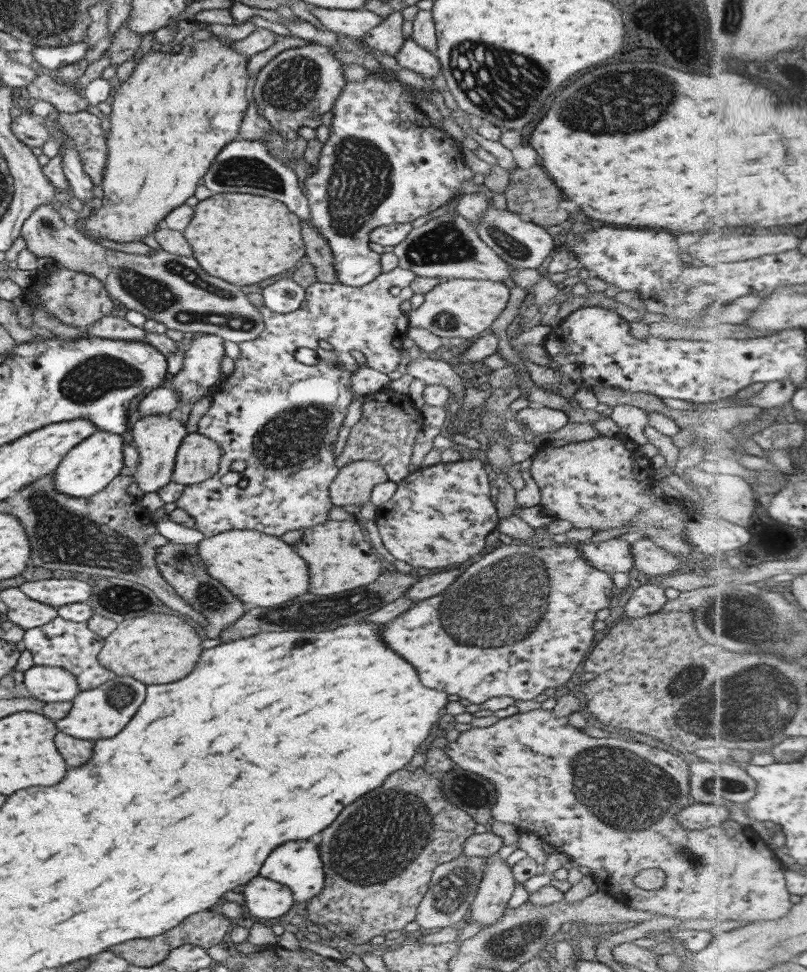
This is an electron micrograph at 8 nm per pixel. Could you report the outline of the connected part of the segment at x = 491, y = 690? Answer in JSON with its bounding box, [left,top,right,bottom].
[382,542,614,704]

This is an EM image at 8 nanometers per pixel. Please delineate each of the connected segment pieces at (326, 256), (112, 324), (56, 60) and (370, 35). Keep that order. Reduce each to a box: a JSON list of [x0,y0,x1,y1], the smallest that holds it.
[[299,220,338,284],[85,313,146,342],[28,41,87,71],[363,10,405,56]]

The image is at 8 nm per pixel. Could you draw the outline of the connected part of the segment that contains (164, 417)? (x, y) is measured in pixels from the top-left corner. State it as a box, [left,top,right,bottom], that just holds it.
[127,413,187,492]

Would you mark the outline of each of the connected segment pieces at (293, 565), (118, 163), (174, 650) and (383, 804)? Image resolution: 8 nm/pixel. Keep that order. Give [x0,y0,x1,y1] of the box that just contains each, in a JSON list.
[[197,530,308,606],[71,35,250,242],[99,614,202,684],[306,768,476,947]]

